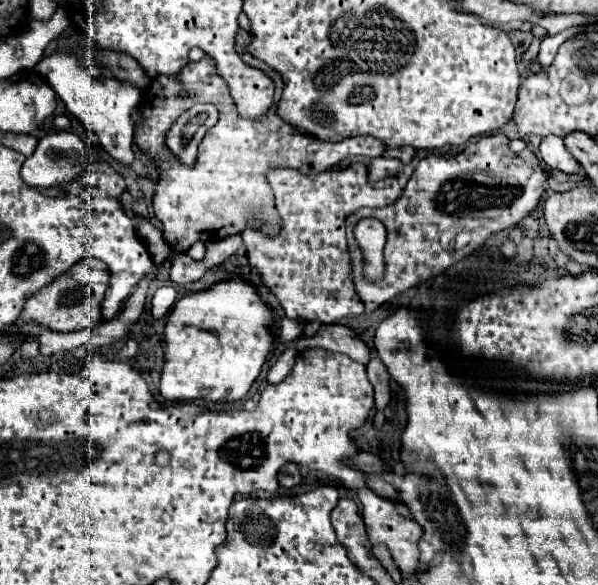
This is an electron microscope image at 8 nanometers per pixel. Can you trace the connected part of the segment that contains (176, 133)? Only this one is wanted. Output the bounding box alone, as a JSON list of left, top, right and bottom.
[167,104,217,154]

